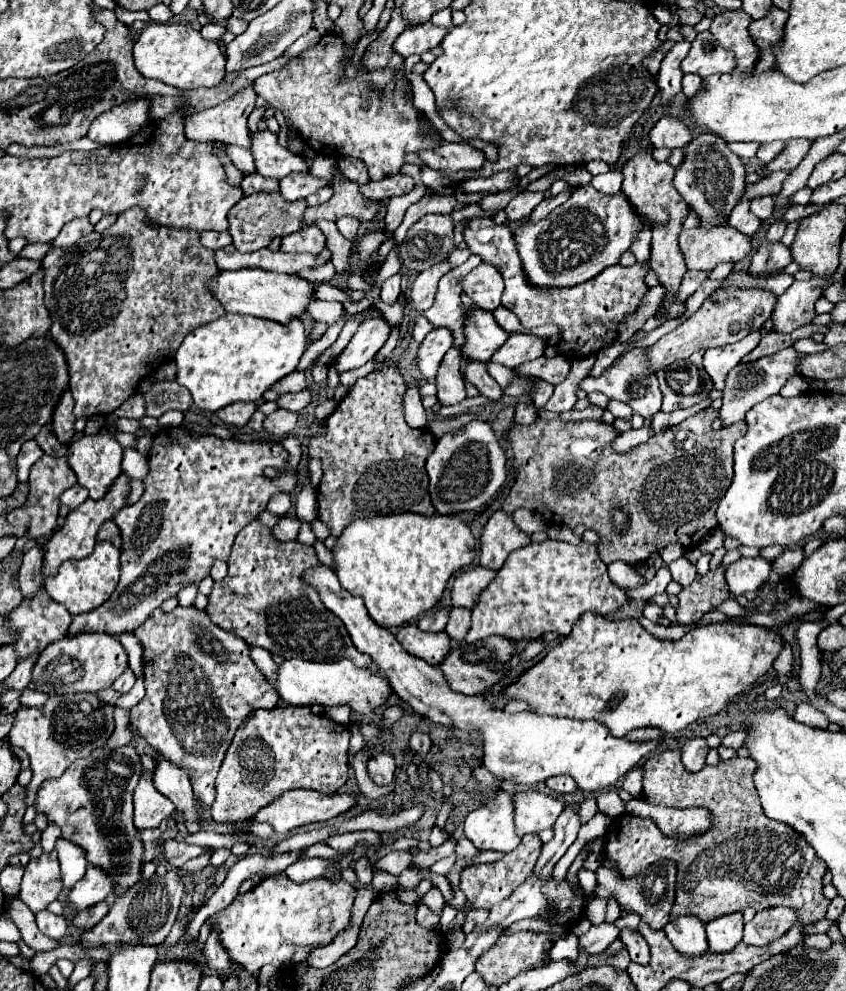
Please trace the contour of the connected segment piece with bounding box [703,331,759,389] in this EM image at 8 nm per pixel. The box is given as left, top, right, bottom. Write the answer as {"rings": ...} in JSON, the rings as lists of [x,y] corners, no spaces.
{"rings":[[[751,331],[745,339],[729,345],[729,347],[719,347],[719,349],[705,351],[703,367],[713,381],[713,389],[723,389],[725,387],[727,373],[741,361],[743,355],[747,355],[751,349],[755,349],[757,343],[759,343],[759,331]]]}

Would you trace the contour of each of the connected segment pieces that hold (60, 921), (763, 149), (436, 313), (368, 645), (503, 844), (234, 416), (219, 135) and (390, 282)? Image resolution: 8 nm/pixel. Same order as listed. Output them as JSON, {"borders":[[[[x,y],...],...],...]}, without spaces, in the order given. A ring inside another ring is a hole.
{"borders":[[[[41,911],[35,915],[39,929],[51,939],[63,939],[69,929],[69,921],[63,915],[53,915],[49,911]]],[[[775,141],[775,143],[767,143],[767,145],[761,145],[759,151],[757,151],[757,159],[763,161],[763,165],[765,165],[765,163],[769,163],[769,161],[771,161],[781,149],[783,149],[783,143],[779,143],[779,141]]],[[[471,255],[467,263],[451,269],[445,273],[445,277],[439,281],[439,291],[435,297],[435,303],[431,309],[427,309],[423,315],[431,321],[433,327],[449,327],[454,332],[454,346],[463,348],[465,335],[463,333],[463,315],[465,312],[463,303],[459,299],[461,295],[461,281],[465,275],[477,267],[483,259],[479,255]]],[[[317,563],[303,571],[303,579],[319,593],[323,605],[345,623],[357,649],[371,655],[373,663],[377,663],[385,671],[393,691],[405,703],[409,703],[417,713],[427,715],[439,725],[451,725],[463,731],[479,731],[483,735],[483,765],[501,781],[535,785],[555,775],[569,775],[581,791],[595,793],[599,789],[615,785],[619,777],[629,773],[637,765],[637,761],[653,751],[659,743],[659,739],[653,743],[633,743],[617,739],[609,735],[609,729],[597,721],[545,717],[533,715],[529,711],[515,715],[505,711],[493,711],[483,697],[469,697],[451,691],[445,679],[441,679],[441,671],[437,671],[437,667],[409,655],[391,631],[377,627],[377,623],[369,619],[363,599],[353,597],[349,591],[345,591],[339,585],[339,579],[331,567]]],[[[501,789],[489,803],[481,803],[479,809],[467,815],[463,831],[479,851],[513,851],[521,839],[515,833],[515,807],[511,793]]],[[[231,403],[229,407],[223,407],[217,411],[217,417],[231,427],[245,427],[251,415],[255,413],[255,403]]],[[[249,83],[247,87],[237,91],[227,101],[211,107],[211,109],[205,109],[205,111],[201,111],[197,115],[191,115],[185,121],[185,137],[193,139],[193,141],[221,141],[221,143],[231,143],[231,145],[239,145],[239,147],[251,149],[247,117],[255,109],[255,99],[257,99],[257,93],[253,89],[253,83]]],[[[401,275],[389,277],[381,289],[381,301],[387,305],[393,305],[399,297],[399,291],[401,291]]]]}

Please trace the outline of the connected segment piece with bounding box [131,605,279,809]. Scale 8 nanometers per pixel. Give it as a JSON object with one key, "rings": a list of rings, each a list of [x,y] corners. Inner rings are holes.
{"rings":[[[177,605],[171,613],[155,609],[153,615],[149,615],[149,619],[135,629],[135,635],[143,645],[143,679],[147,693],[131,709],[131,725],[153,749],[189,771],[195,799],[203,809],[211,809],[215,799],[215,779],[237,727],[251,711],[273,709],[279,695],[251,661],[247,643],[237,639],[237,635],[229,635],[229,631],[213,625],[209,615],[195,605]]]}

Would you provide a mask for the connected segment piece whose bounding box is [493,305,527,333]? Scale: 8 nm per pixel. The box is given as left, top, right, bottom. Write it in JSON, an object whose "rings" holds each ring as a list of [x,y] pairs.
{"rings":[[[503,305],[497,307],[497,309],[493,311],[493,315],[495,315],[497,323],[499,323],[499,325],[501,325],[508,333],[527,333],[527,330],[521,327],[519,319],[515,317],[515,313],[509,311],[509,309],[505,309]]]}

